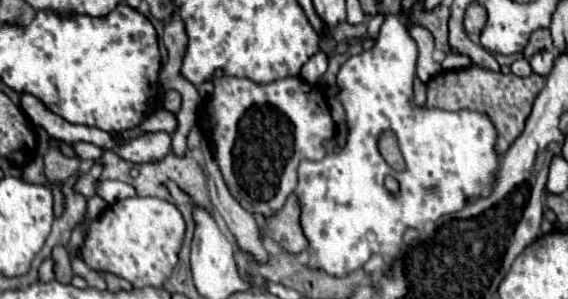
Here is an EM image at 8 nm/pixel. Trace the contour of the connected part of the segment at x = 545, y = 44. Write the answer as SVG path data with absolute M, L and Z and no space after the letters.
M540 28L540 30L536 30L532 36L530 36L530 40L528 40L528 44L526 44L526 48L524 48L524 58L526 60L530 60L538 50L552 50L552 38L550 38L550 30L546 30L546 28Z

